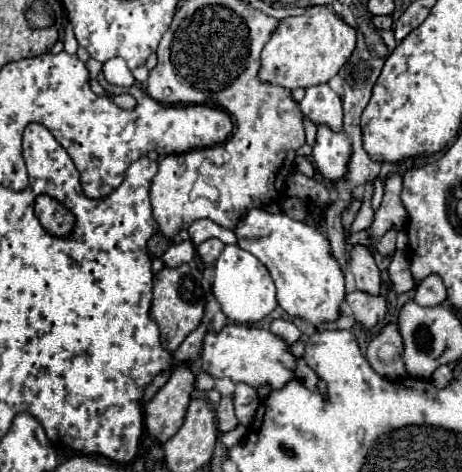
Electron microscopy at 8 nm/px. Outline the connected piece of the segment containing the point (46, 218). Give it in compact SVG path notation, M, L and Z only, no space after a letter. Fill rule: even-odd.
M47 195L37 197L35 203L35 213L41 221L41 225L57 237L67 237L73 229L75 217L71 215L71 211L67 211L61 203L57 203L55 199L49 199Z

